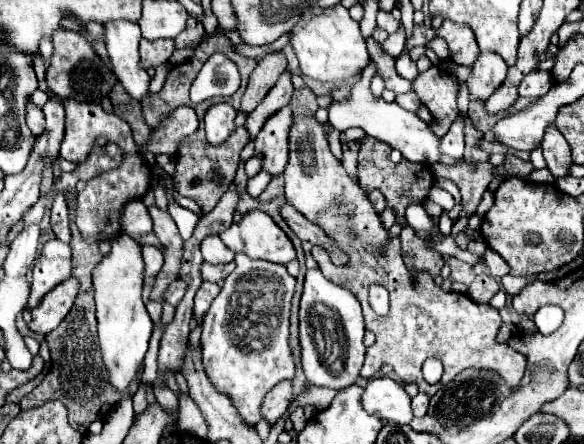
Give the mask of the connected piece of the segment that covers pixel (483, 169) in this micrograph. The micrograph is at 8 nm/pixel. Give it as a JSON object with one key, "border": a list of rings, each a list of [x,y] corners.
{"border":[[[488,161],[476,163],[474,166],[469,164],[449,166],[435,163],[432,165],[432,171],[437,178],[441,177],[454,181],[462,193],[464,207],[462,207],[462,213],[454,219],[454,225],[460,219],[474,215],[476,207],[482,199],[482,193],[486,191],[488,183],[492,181],[492,165]]]}

